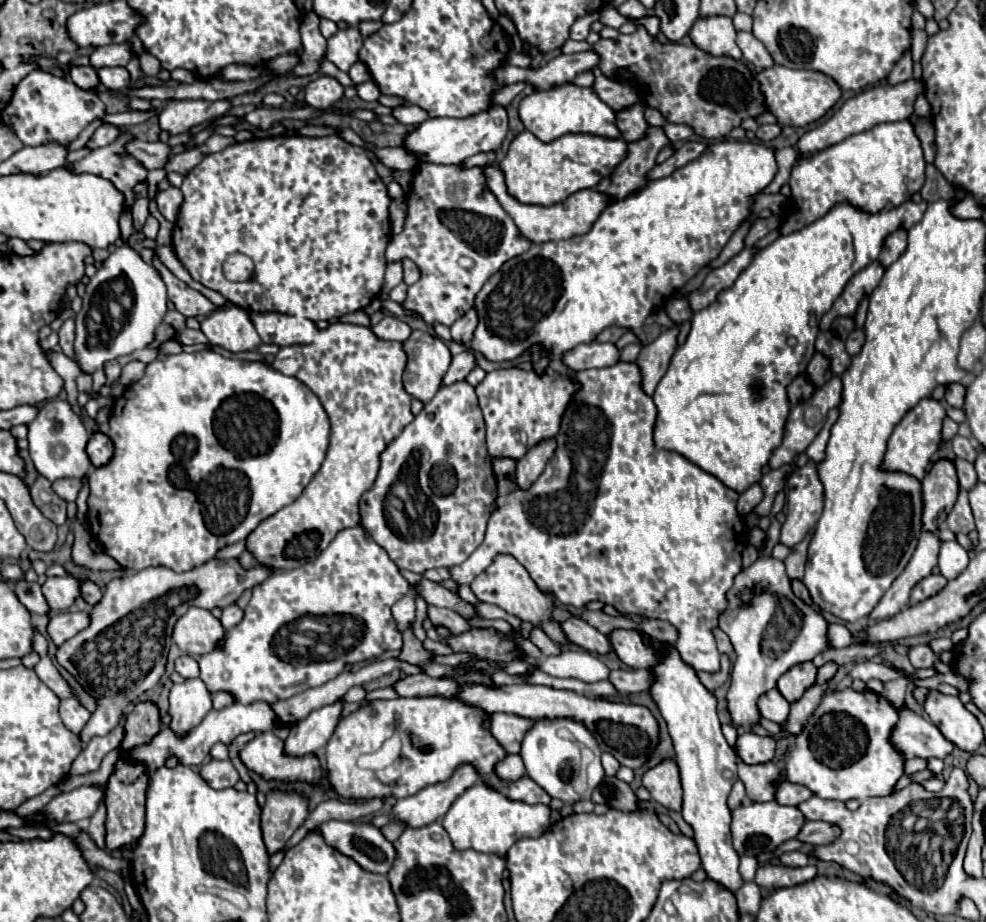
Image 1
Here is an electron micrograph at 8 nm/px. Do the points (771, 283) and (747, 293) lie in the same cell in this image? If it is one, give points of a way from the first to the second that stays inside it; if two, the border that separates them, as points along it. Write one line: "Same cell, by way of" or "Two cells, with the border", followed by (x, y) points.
Same cell, by way of (767, 299)

